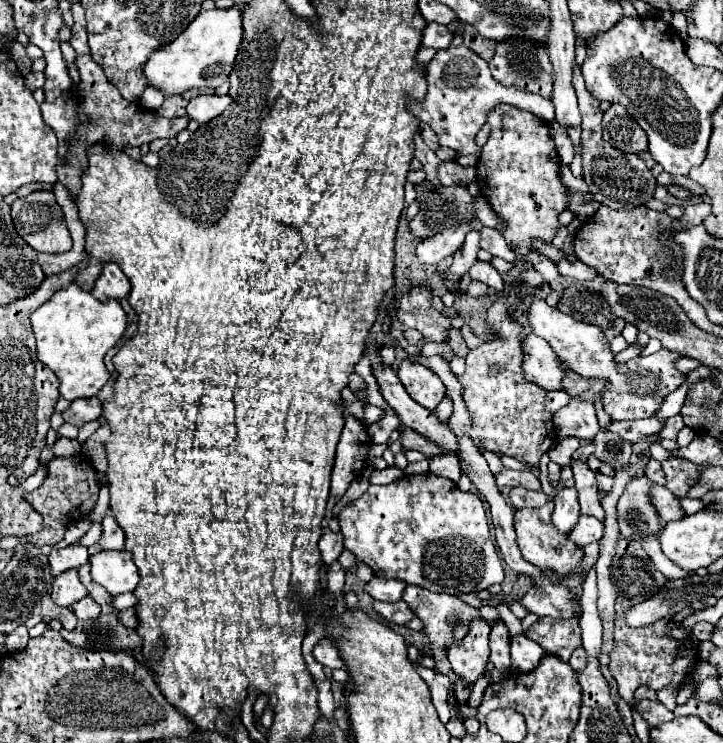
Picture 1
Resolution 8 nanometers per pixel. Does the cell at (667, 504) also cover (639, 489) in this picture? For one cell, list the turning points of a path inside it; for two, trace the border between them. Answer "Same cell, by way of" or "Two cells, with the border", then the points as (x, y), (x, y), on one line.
Two cells, with the border (652, 482), (652, 487), (649, 491), (650, 500), (654, 505), (654, 508), (656, 508), (657, 513), (660, 517), (660, 522), (663, 525)

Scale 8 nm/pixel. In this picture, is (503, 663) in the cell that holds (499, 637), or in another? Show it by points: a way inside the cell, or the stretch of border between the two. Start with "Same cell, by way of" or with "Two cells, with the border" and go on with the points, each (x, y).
Same cell, by way of (504, 662)

